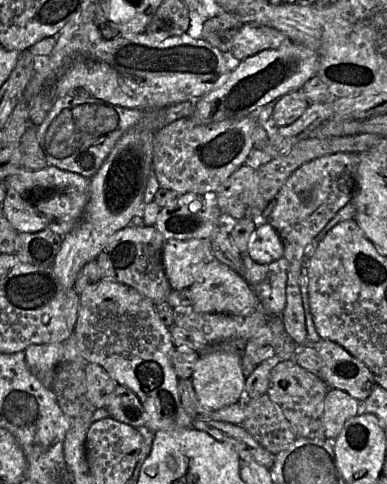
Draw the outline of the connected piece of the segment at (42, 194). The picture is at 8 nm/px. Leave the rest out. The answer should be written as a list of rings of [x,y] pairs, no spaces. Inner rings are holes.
[[[47,166],[34,172],[20,168],[7,176],[3,182],[6,186],[6,197],[2,203],[2,210],[18,233],[51,230],[65,237],[82,221],[89,200],[89,179]]]

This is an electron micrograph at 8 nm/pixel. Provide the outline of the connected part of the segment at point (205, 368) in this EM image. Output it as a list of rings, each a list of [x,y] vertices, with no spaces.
[[[222,343],[201,353],[191,380],[201,405],[209,410],[219,410],[241,401],[246,383],[242,369],[242,354],[231,343]]]

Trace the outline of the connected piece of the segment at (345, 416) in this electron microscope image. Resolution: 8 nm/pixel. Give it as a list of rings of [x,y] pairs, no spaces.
[[[329,389],[324,399],[322,422],[325,437],[334,440],[351,417],[361,411],[361,403],[340,389]]]

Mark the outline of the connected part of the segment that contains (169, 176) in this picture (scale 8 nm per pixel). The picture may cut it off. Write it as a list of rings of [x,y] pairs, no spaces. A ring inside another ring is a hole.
[[[256,116],[210,125],[199,125],[191,117],[183,117],[161,128],[153,141],[153,171],[160,187],[179,195],[214,193],[246,162],[253,150],[252,133],[256,125]]]

